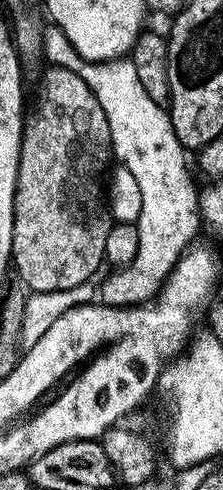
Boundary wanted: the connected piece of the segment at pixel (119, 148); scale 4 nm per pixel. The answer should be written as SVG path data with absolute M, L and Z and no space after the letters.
M46 26L43 33L43 49L45 58L54 67L66 67L75 72L95 93L99 105L103 105L103 113L107 115L107 125L111 127L111 141L113 142L113 154L116 162L126 167L135 177L136 184L140 188L140 196L143 199L142 209L136 221L139 233L139 249L130 263L114 270L114 275L109 275L99 283L99 299L107 307L136 307L138 303L147 303L165 283L165 279L173 271L174 265L182 255L189 250L197 230L202 230L201 200L199 198L198 184L193 184L189 176L189 167L185 164L186 148L181 146L179 137L175 137L175 129L169 120L168 110L162 104L151 101L151 96L143 89L139 76L135 73L135 65L132 58L122 57L108 59L106 63L88 63L81 59L79 53L67 41L67 37L58 27Z

